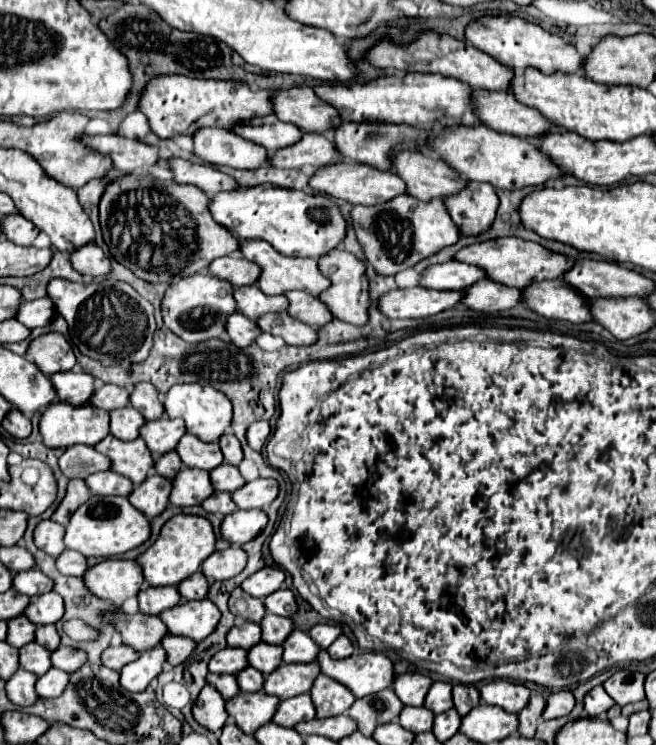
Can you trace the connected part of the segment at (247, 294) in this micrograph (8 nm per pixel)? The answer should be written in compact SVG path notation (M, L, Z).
M256 285L236 287L234 299L236 299L236 305L238 305L238 313L250 317L250 321L256 321L256 317L260 317L262 313L286 311L286 305L288 305L284 295L270 297L270 295L262 293Z

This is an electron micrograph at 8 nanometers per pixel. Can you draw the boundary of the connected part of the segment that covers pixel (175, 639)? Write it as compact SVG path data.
M166 633L166 637L160 641L162 647L166 649L166 661L170 665L180 665L192 651L194 651L194 641L190 641L188 637L182 637L182 635L170 635Z

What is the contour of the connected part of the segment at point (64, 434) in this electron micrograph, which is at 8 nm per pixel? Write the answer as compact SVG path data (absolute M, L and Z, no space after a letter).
M52 403L46 407L46 411L40 417L40 435L42 443L46 447L68 447L74 443L84 443L84 445L96 445L102 441L102 437L108 435L108 411L94 409L92 405L80 405L72 407L66 403Z

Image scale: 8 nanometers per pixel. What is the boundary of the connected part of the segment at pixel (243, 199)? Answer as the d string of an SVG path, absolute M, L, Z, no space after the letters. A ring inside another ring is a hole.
M274 185L236 187L214 195L208 203L210 215L238 239L264 239L278 253L294 257L320 257L336 247L346 233L346 221L336 203L324 195L308 195L304 191L282 189Z

